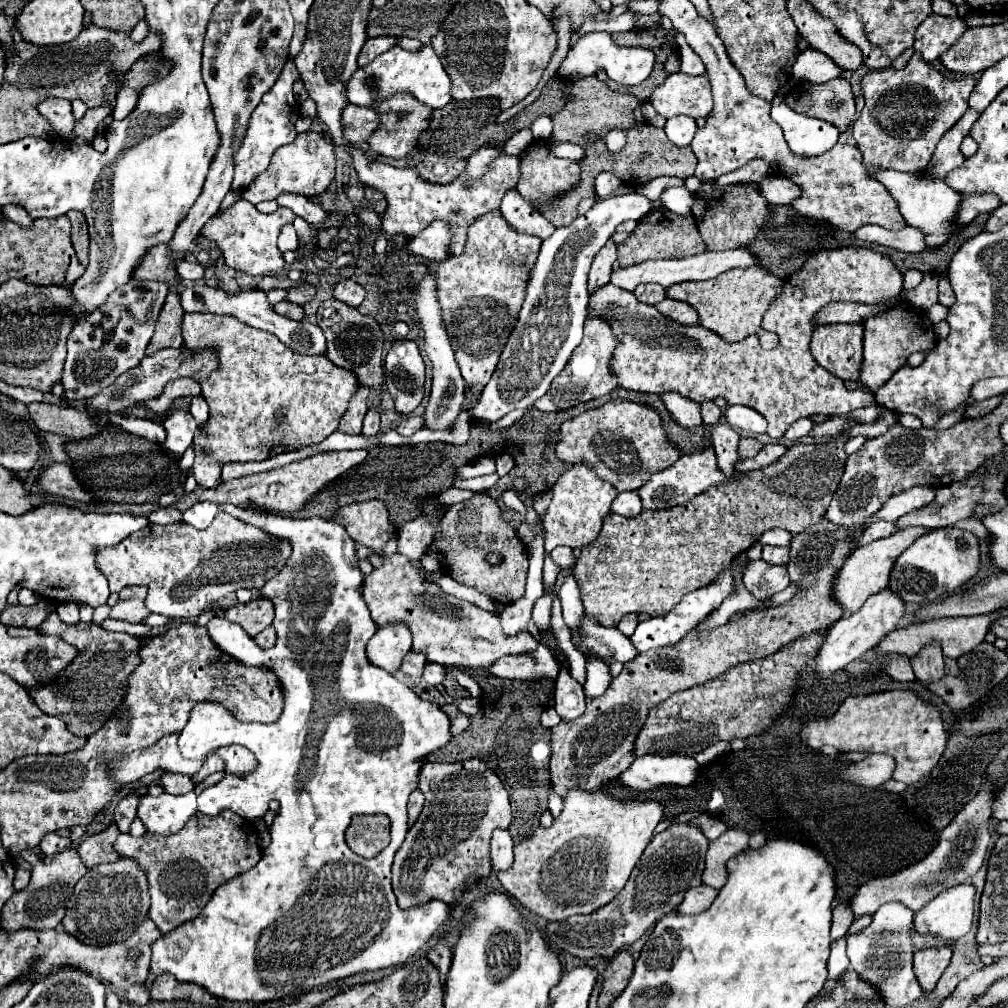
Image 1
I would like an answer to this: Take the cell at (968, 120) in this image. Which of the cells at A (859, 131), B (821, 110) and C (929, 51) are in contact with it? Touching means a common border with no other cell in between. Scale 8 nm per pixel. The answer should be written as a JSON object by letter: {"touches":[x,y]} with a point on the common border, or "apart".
{"A":{"touches":[942,137]},"B":"apart","C":"apart"}

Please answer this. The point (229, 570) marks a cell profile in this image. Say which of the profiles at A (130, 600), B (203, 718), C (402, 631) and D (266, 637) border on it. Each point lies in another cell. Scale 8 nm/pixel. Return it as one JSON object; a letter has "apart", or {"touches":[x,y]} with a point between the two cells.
{"A":{"touches":[146,594]},"B":{"touches":[252,525]},"C":"apart","D":"apart"}

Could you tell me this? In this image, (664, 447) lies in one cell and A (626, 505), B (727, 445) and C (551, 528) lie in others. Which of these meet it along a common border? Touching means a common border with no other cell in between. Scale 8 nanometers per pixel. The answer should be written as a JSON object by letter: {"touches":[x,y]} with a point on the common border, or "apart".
{"A":{"touches":[628,490]},"B":"apart","C":{"touches":[598,476]}}

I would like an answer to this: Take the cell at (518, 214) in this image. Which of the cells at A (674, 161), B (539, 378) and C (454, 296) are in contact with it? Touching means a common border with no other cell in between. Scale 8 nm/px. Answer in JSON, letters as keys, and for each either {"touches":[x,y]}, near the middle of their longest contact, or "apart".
{"A":{"touches":[543,215]},"B":{"touches":[549,235]},"C":{"touches":[515,229]}}

